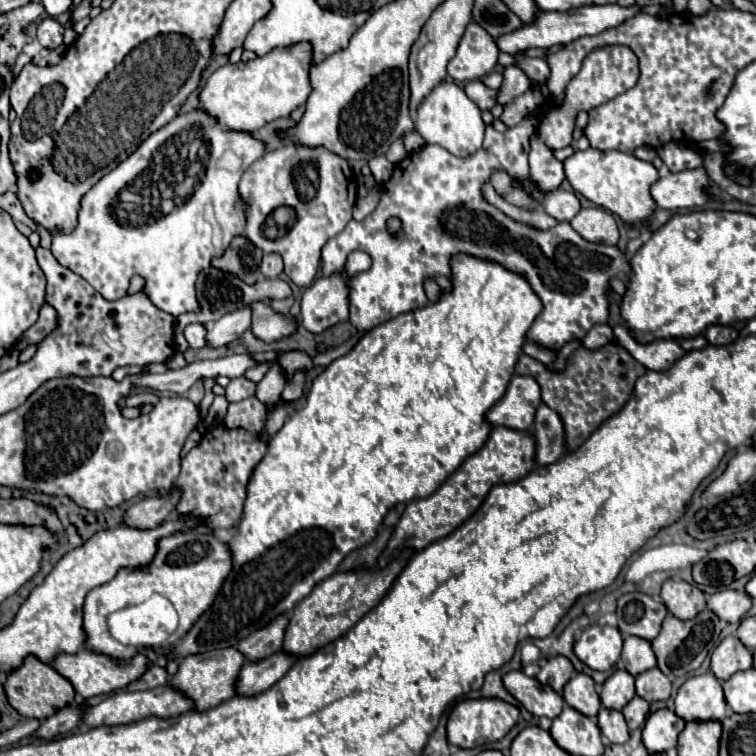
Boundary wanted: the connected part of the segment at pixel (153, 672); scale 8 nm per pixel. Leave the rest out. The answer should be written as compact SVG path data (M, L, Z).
M151 663L147 667L147 671L133 683L129 683L125 689L129 691L143 691L143 689L153 689L153 687L159 687L159 685L165 685L167 683L167 671L165 667L159 667L155 663Z

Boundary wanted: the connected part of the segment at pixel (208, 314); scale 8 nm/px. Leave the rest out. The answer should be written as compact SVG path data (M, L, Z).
M211 265L209 269L203 269L199 273L199 279L197 279L197 301L199 301L201 311L197 311L197 313L183 313L175 321L175 345L177 345L177 351L185 353L189 349L189 343L183 337L183 329L189 323L209 325L209 323L217 321L219 317L223 317L231 309L239 309L243 305L249 305L253 301L263 301L263 299L285 299L289 295L291 295L291 289L289 289L289 285L283 279L259 279L255 285L247 285L237 275L227 273L227 271L217 269L217 267Z

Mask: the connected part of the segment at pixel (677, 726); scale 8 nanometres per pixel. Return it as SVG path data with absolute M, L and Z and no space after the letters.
M659 709L647 717L643 727L643 743L649 753L665 753L677 745L685 721L669 709Z

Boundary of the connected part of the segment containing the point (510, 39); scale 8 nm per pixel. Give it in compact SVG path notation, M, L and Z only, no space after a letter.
M607 3L607 5L583 5L577 9L569 9L569 11L559 11L559 13L541 13L531 25L523 25L523 29L517 29L515 33L509 33L507 37L499 37L497 45L501 51L507 53L521 53L525 49L531 47L553 47L553 45L565 45L571 43L579 37L585 35L599 35L607 29L619 27L621 23L625 23L627 19L635 17L641 13L639 5L631 5L631 7L621 7L617 3Z

